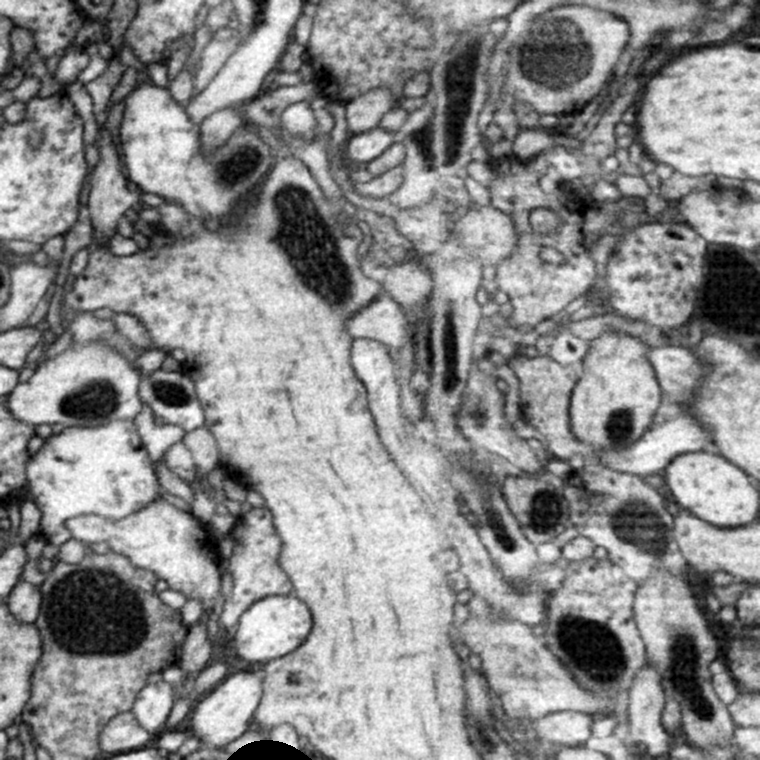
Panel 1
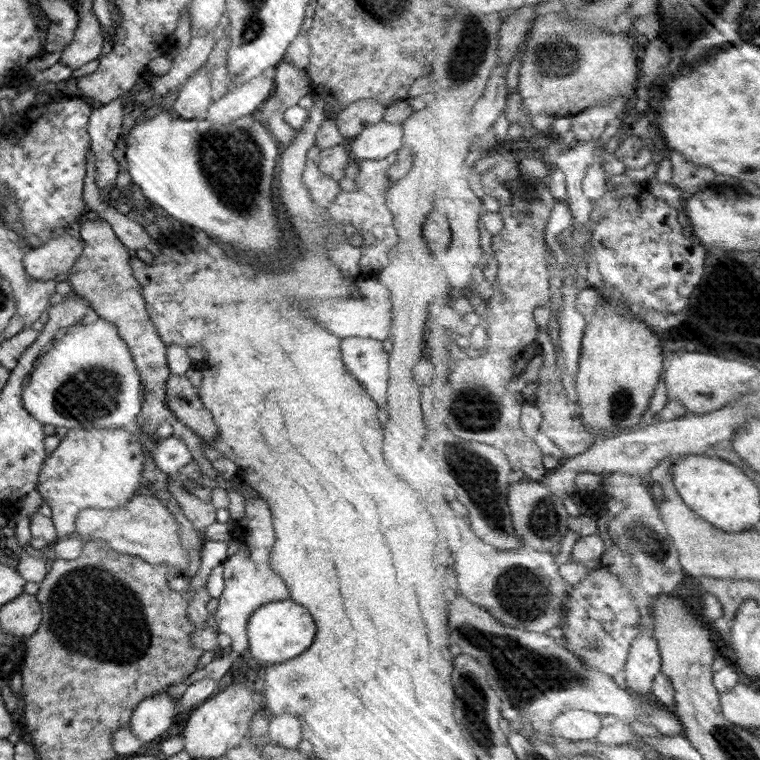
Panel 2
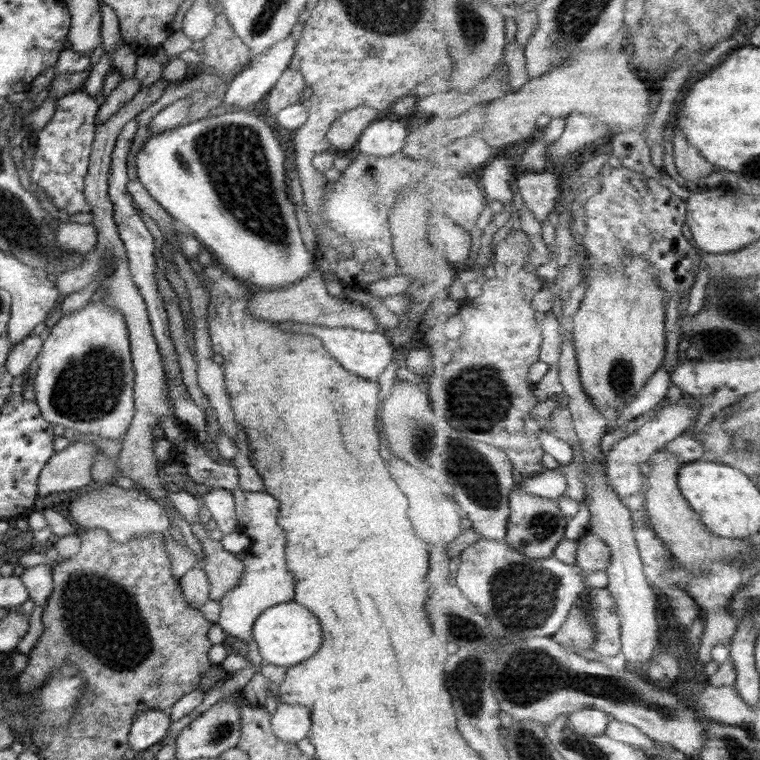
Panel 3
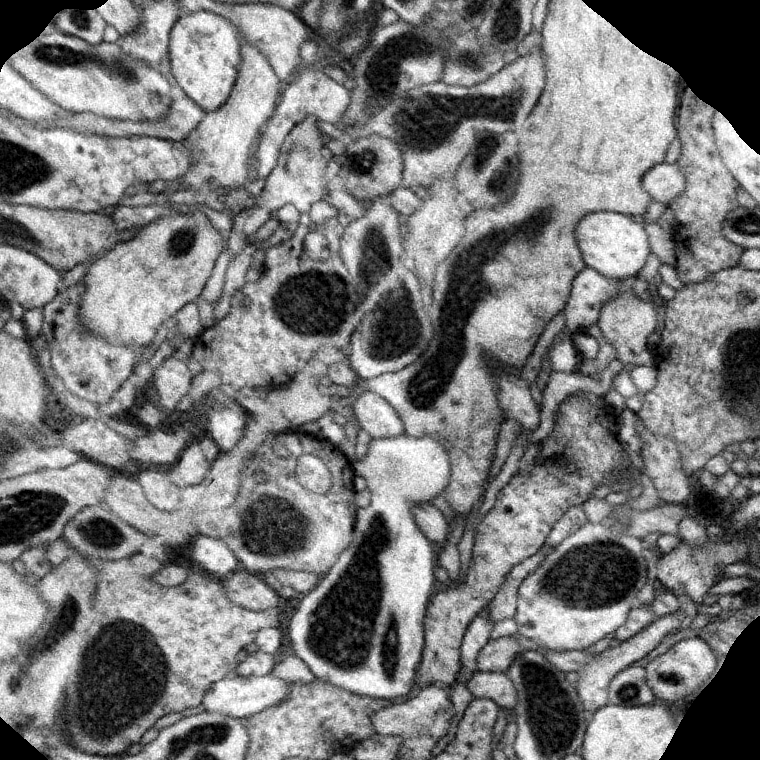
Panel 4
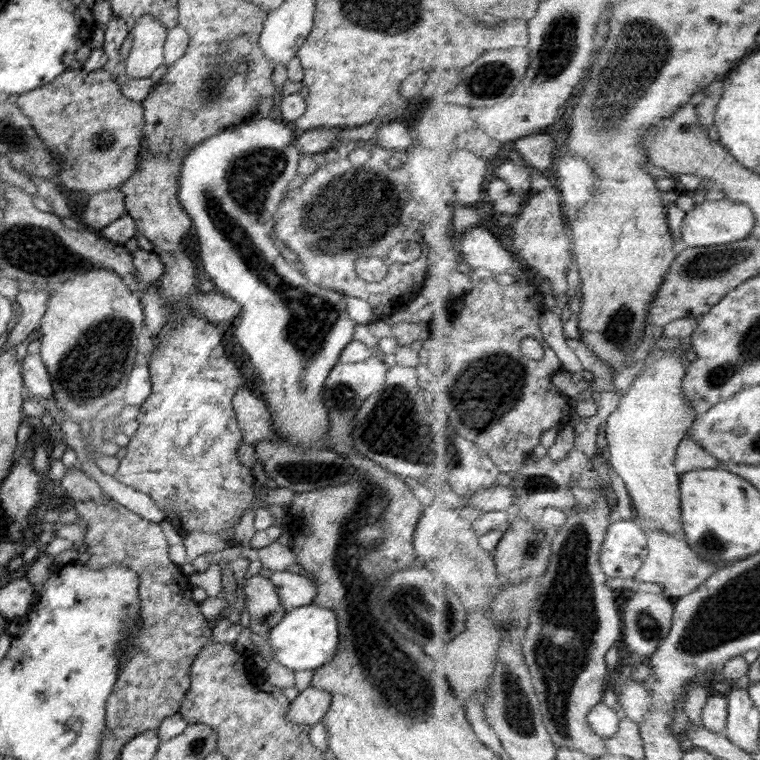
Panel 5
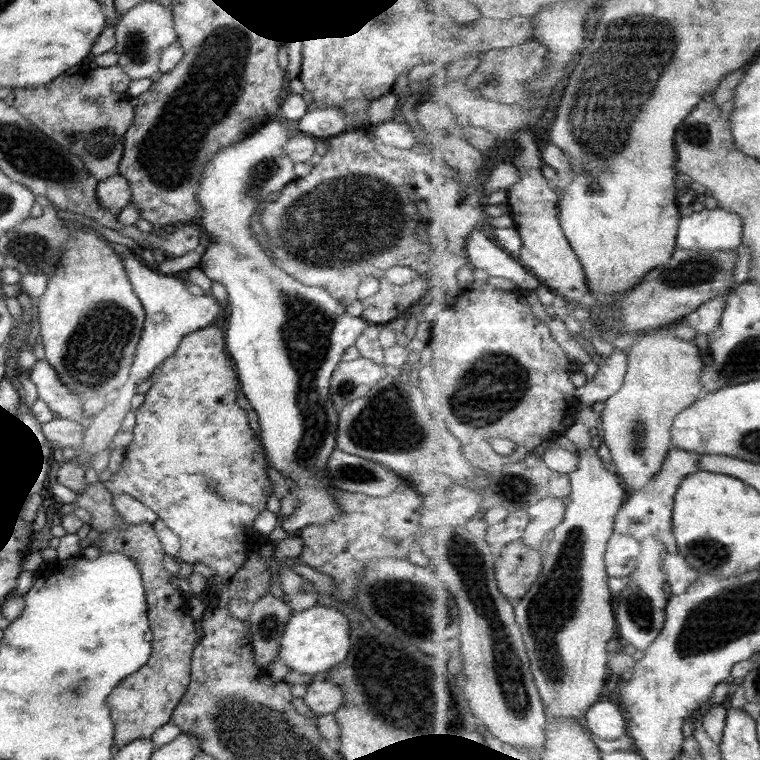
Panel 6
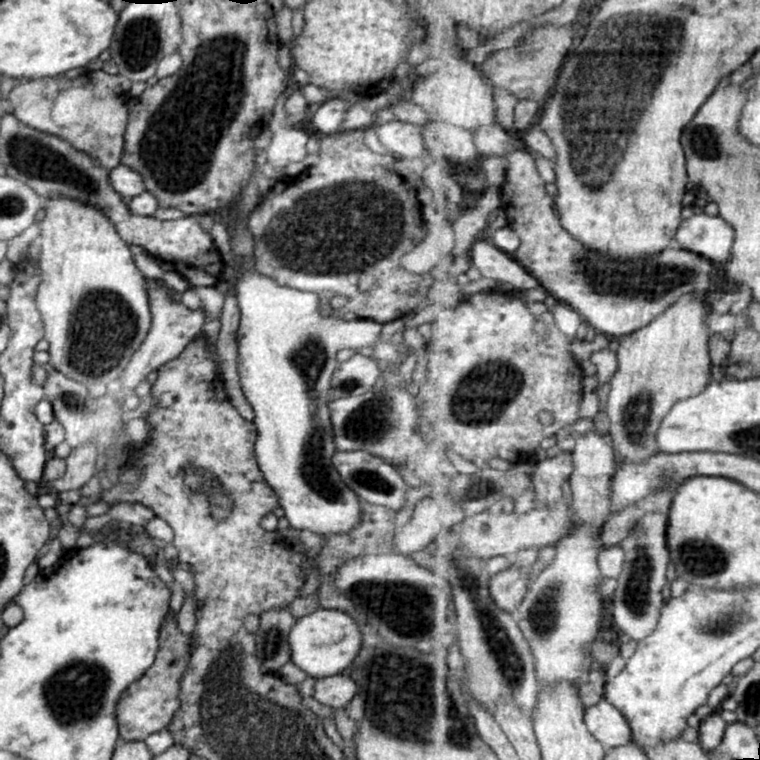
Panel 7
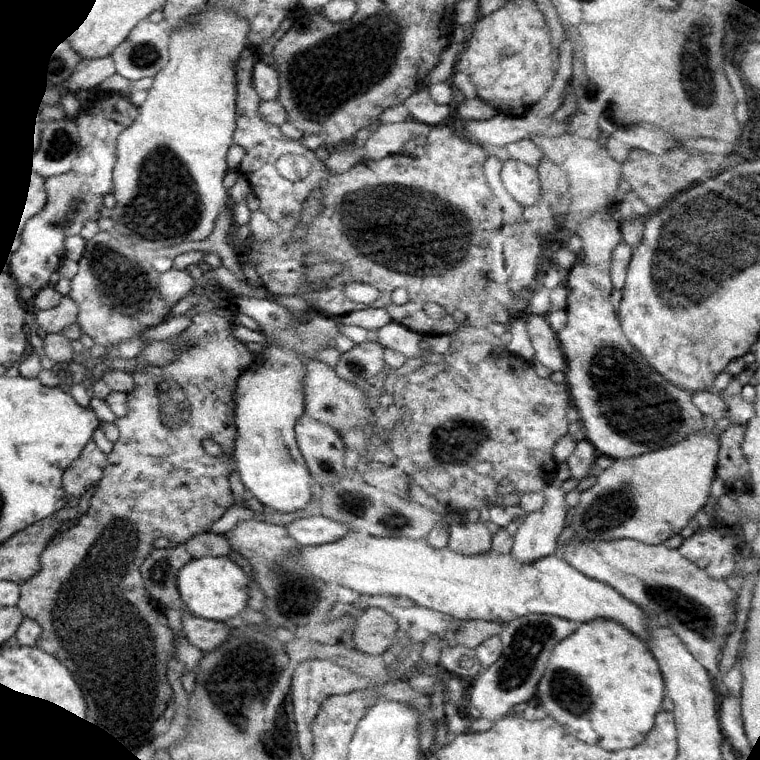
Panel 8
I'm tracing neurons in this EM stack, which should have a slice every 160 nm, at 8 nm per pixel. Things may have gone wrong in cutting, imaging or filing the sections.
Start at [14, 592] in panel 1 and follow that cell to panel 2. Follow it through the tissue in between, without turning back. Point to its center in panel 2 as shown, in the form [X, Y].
[21, 617]

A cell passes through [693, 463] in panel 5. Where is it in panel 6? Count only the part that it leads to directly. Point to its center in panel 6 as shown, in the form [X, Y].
[648, 514]

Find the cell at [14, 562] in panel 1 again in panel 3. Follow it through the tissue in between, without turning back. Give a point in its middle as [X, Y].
[2, 591]

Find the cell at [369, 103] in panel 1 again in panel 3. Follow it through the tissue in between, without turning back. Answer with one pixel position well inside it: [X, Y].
[343, 133]

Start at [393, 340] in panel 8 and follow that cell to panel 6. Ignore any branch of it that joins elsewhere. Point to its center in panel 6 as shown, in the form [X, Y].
[286, 339]

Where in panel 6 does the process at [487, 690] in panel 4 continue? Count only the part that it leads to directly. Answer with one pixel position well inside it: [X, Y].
[113, 194]

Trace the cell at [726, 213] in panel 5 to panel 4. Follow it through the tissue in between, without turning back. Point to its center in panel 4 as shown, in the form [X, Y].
[16, 274]

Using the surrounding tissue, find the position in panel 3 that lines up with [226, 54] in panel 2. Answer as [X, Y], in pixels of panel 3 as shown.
[226, 54]

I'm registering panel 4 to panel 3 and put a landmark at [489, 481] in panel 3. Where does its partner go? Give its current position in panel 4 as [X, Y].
[365, 232]

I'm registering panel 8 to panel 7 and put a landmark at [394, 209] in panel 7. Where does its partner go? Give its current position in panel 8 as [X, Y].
[475, 237]

